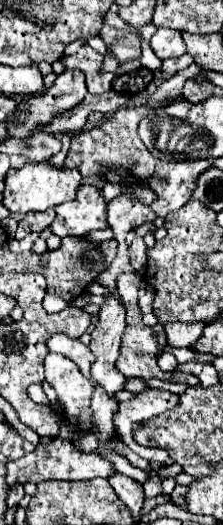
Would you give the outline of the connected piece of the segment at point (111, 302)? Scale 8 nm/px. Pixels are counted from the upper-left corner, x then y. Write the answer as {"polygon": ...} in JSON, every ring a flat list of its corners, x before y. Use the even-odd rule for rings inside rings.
{"polygon":[[106,295,104,305,100,307,100,321,92,331,90,349,96,355,92,365,92,379,98,383,110,399,118,391,124,391,126,377,118,373,116,361,120,357,122,335,126,331,126,305,118,295]]}

